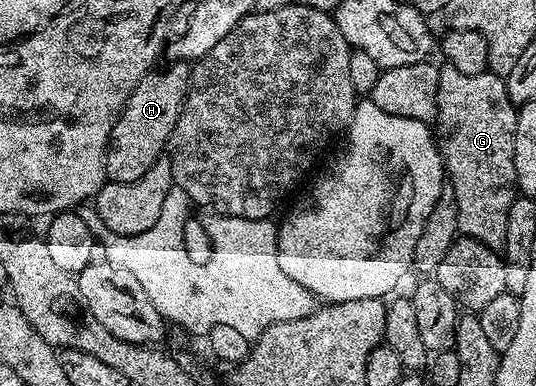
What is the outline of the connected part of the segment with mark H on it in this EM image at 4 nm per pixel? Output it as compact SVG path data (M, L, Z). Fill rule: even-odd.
M175 61L168 69L156 68L137 83L137 87L129 95L129 99L123 104L123 110L115 118L115 126L111 137L107 140L107 147L103 155L103 167L106 176L117 183L133 183L133 179L141 179L153 163L157 163L159 157L164 156L167 144L171 138L171 132L179 121L179 115L183 111L183 103L187 99L187 87L191 83L191 65L185 61Z

